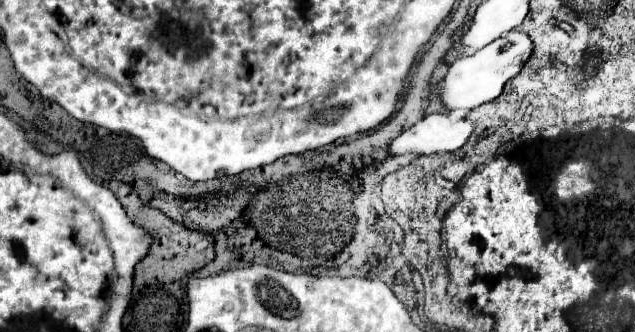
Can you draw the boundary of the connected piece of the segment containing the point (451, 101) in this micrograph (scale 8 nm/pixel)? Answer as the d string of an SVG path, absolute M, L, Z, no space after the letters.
M511 30L499 40L477 50L475 54L457 58L449 68L445 80L437 84L443 104L449 110L473 110L485 102L495 100L503 92L503 86L519 74L519 70L531 58L531 54L533 54L533 40L523 32Z

